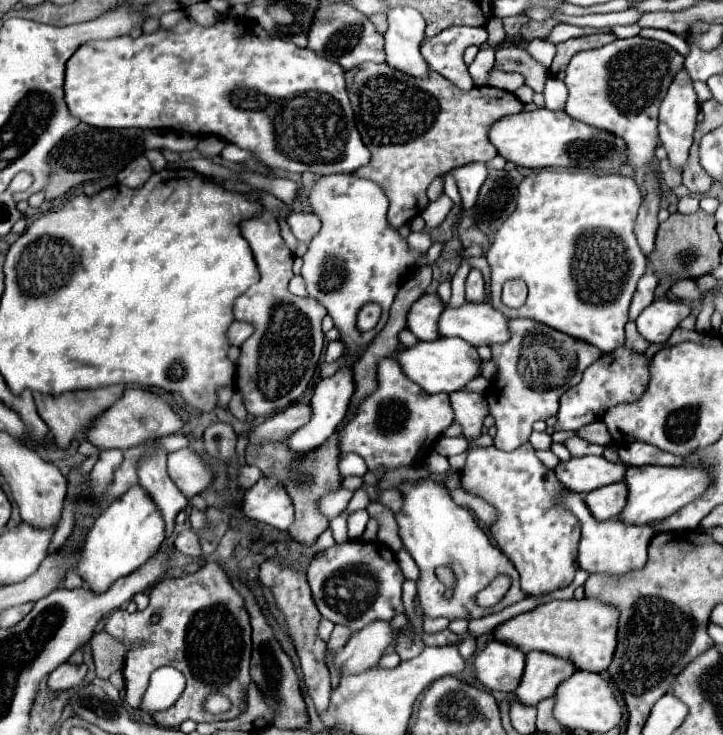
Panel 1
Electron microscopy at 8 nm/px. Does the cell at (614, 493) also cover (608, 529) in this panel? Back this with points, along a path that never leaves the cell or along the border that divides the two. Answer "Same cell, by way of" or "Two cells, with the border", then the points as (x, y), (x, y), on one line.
Two cells, with the border (584, 495), (584, 501), (587, 503), (589, 510), (591, 510), (593, 516), (597, 520), (610, 520), (611, 518), (618, 517)

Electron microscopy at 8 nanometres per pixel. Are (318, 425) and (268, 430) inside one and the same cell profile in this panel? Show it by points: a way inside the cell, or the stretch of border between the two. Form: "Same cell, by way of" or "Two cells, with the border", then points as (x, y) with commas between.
Two cells, with the border (289, 437), (291, 437), (295, 430), (305, 426), (311, 419), (311, 407), (309, 404)

